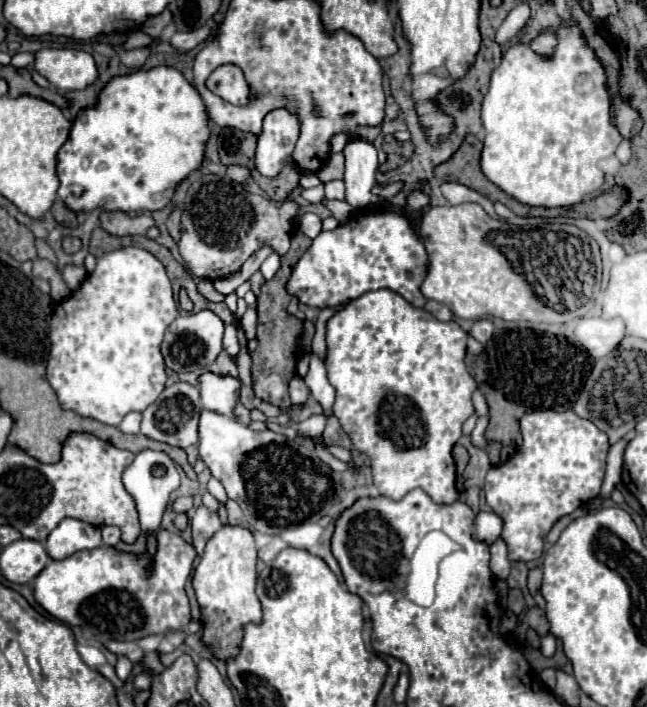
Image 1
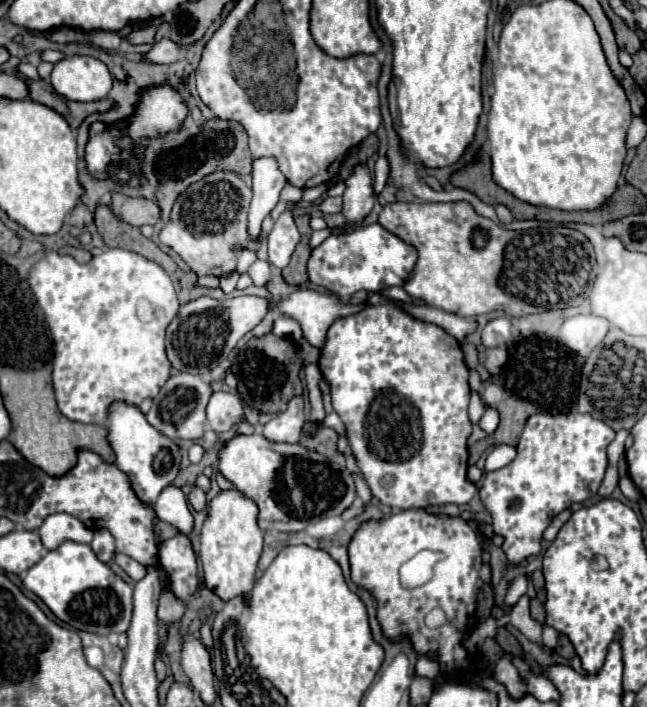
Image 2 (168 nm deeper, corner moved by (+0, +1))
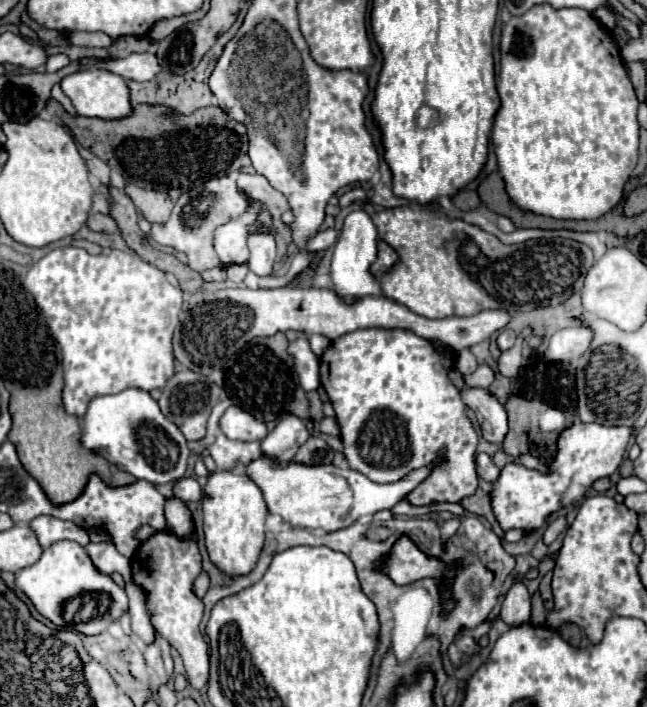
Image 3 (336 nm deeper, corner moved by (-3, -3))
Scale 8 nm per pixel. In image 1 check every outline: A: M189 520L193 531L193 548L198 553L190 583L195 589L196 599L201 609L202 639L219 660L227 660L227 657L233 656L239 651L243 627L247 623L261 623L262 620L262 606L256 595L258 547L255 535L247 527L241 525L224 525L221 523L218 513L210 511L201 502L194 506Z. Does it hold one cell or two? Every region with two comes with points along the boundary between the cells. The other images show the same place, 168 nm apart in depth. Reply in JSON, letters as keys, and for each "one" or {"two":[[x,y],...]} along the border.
{"A":{"two":[[223,524],[206,541],[198,557]]}}

